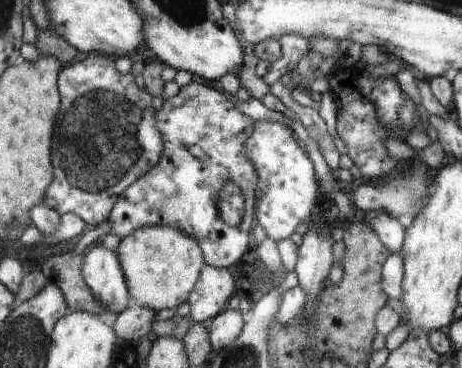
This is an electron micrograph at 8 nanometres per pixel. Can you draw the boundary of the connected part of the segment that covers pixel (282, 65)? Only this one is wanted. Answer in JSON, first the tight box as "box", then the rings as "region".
{"box":[262,35,309,85],"region":[[[281,35],[278,39],[282,54],[277,61],[271,63],[267,75],[262,77],[267,85],[279,81],[285,73],[294,73],[299,59],[309,50],[307,40],[303,35]]]}

